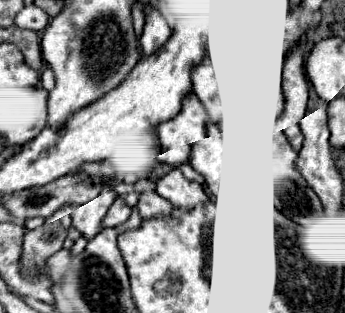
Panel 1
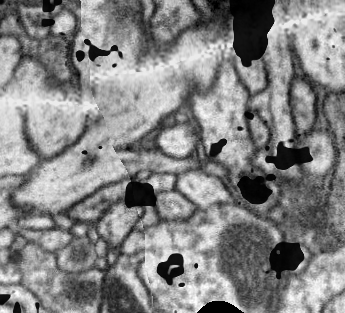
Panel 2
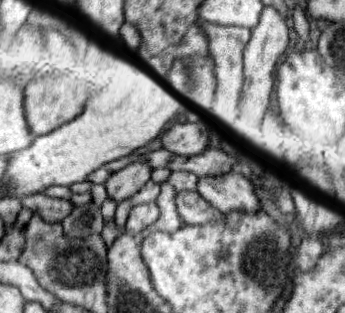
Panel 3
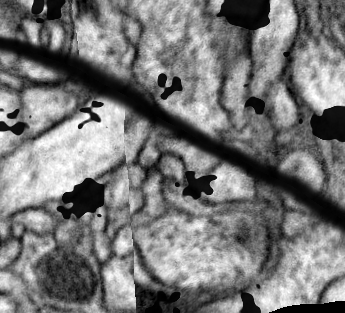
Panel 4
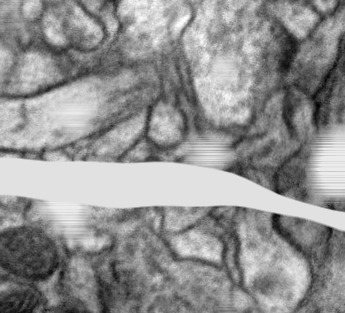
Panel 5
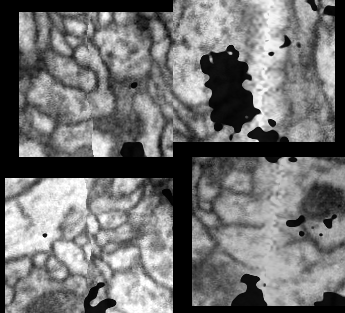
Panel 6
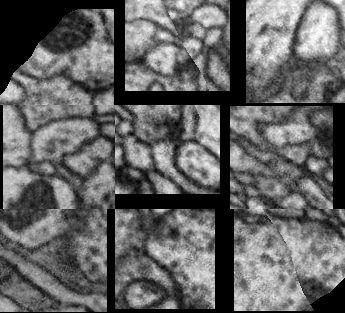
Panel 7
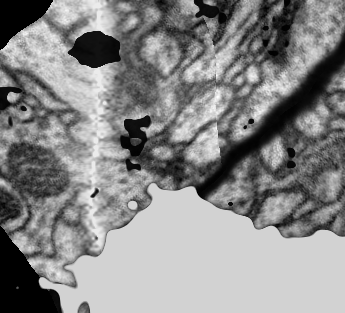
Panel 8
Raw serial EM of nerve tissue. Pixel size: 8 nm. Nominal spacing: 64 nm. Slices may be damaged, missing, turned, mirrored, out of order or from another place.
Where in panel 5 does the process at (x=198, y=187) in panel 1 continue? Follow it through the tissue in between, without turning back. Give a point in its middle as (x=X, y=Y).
(x=195, y=242)

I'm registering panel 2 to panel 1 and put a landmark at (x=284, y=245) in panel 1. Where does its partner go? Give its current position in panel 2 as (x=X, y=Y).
(x=239, y=237)

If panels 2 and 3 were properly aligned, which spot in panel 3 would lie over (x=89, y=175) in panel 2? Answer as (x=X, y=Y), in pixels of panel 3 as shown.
(x=93, y=149)

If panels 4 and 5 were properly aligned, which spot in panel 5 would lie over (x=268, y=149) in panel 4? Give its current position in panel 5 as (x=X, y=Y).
(x=281, y=167)

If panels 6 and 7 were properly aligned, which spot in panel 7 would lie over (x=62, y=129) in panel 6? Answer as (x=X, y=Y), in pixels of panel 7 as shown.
(x=313, y=96)

